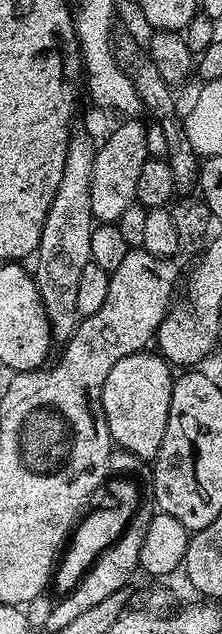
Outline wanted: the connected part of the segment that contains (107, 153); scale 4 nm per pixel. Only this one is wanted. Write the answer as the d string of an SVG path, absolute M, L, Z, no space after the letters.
M120 124L96 149L92 181L90 182L90 202L92 214L97 221L116 224L128 207L136 203L138 177L142 175L142 166L150 158L148 150L147 127L140 124Z

